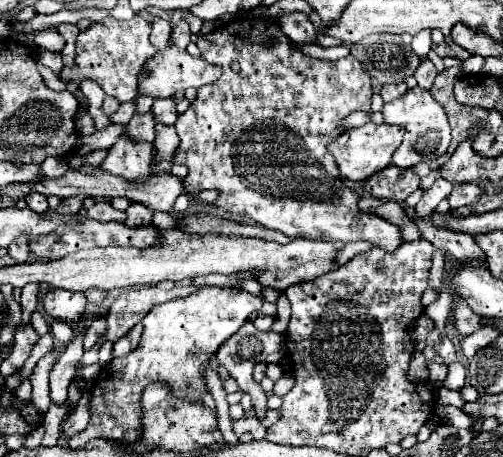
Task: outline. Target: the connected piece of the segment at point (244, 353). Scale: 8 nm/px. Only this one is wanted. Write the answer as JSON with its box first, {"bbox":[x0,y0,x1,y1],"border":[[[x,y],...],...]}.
{"bbox":[217,323,285,421],"border":[[[245,323],[233,337],[229,337],[229,341],[225,341],[221,345],[221,349],[217,351],[217,361],[229,371],[229,375],[237,381],[239,389],[247,395],[251,395],[251,403],[255,409],[255,415],[259,421],[265,419],[267,415],[267,395],[263,391],[263,387],[253,381],[253,367],[259,361],[279,361],[285,355],[285,335],[275,333],[275,331],[257,331],[253,327],[253,323]]]}

